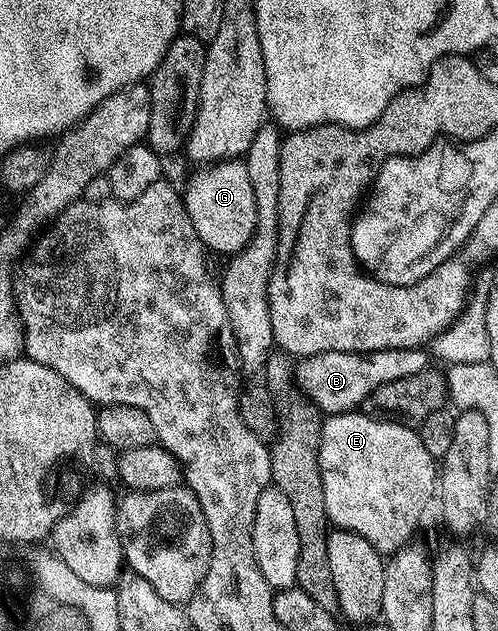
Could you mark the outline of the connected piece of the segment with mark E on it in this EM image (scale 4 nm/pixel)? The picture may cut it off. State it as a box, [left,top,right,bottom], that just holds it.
[318,409,436,557]

